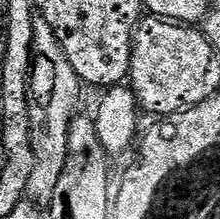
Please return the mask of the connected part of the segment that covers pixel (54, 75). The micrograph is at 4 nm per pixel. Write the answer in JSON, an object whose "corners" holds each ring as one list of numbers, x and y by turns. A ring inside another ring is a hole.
{"corners":[[35,16,32,20,31,63,28,76,30,143,35,163,34,171,30,171,27,196,33,202,47,203,52,200,54,187,58,187,58,179,66,168,69,127,77,112,80,89,82,90,82,83,74,73,74,67,70,66,53,28,41,17]]}

